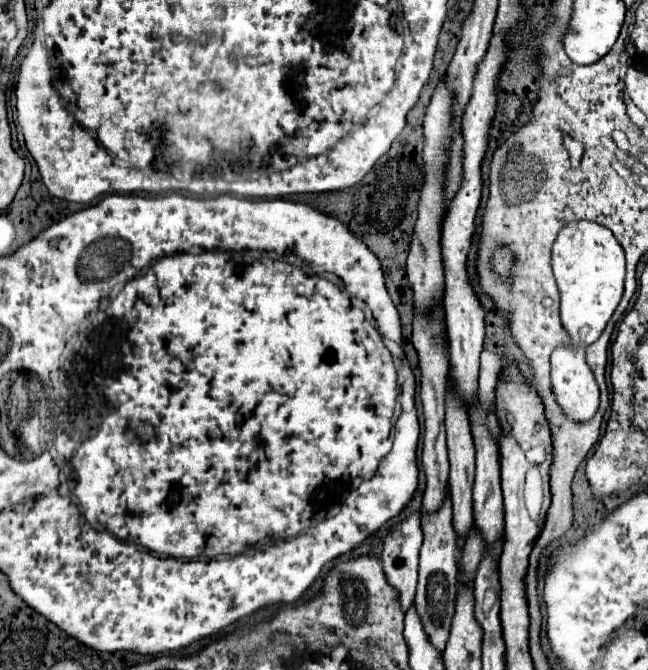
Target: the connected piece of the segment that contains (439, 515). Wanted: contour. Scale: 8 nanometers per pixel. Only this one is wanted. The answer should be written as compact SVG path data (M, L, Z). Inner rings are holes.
M450 499L444 501L444 507L428 517L422 517L422 531L424 531L424 545L420 549L420 577L418 577L418 591L416 591L416 613L430 637L430 643L444 653L450 625L456 609L456 595L458 595L458 565L456 565L456 533L450 525Z

